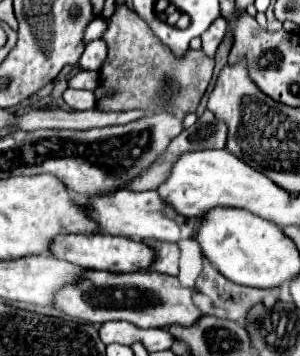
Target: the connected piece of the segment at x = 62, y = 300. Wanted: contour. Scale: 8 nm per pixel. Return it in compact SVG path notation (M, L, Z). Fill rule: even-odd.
M84 270L84 278L76 282L76 286L64 286L64 290L56 292L54 308L80 318L86 324L104 324L108 320L126 320L136 324L138 328L164 328L170 324L190 326L194 324L202 312L192 302L192 288L180 286L176 276L160 274L160 272L130 272L130 274L114 274L100 270Z

